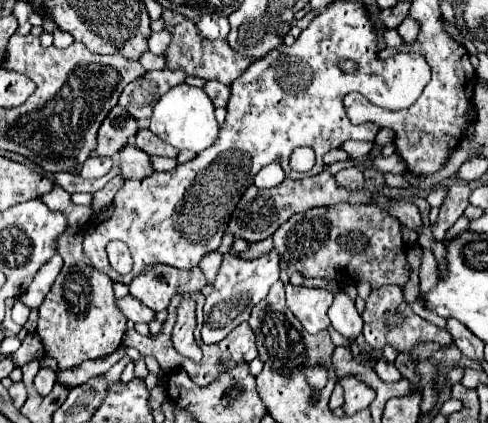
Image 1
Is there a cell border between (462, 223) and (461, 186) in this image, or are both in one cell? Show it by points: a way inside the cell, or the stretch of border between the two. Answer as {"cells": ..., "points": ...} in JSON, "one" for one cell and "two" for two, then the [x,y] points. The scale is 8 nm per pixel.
{"cells":"two","points":[[444,240],[446,233],[448,232],[448,229],[450,229],[450,227],[452,227],[452,225],[458,220],[458,217],[461,217],[464,214]]}

